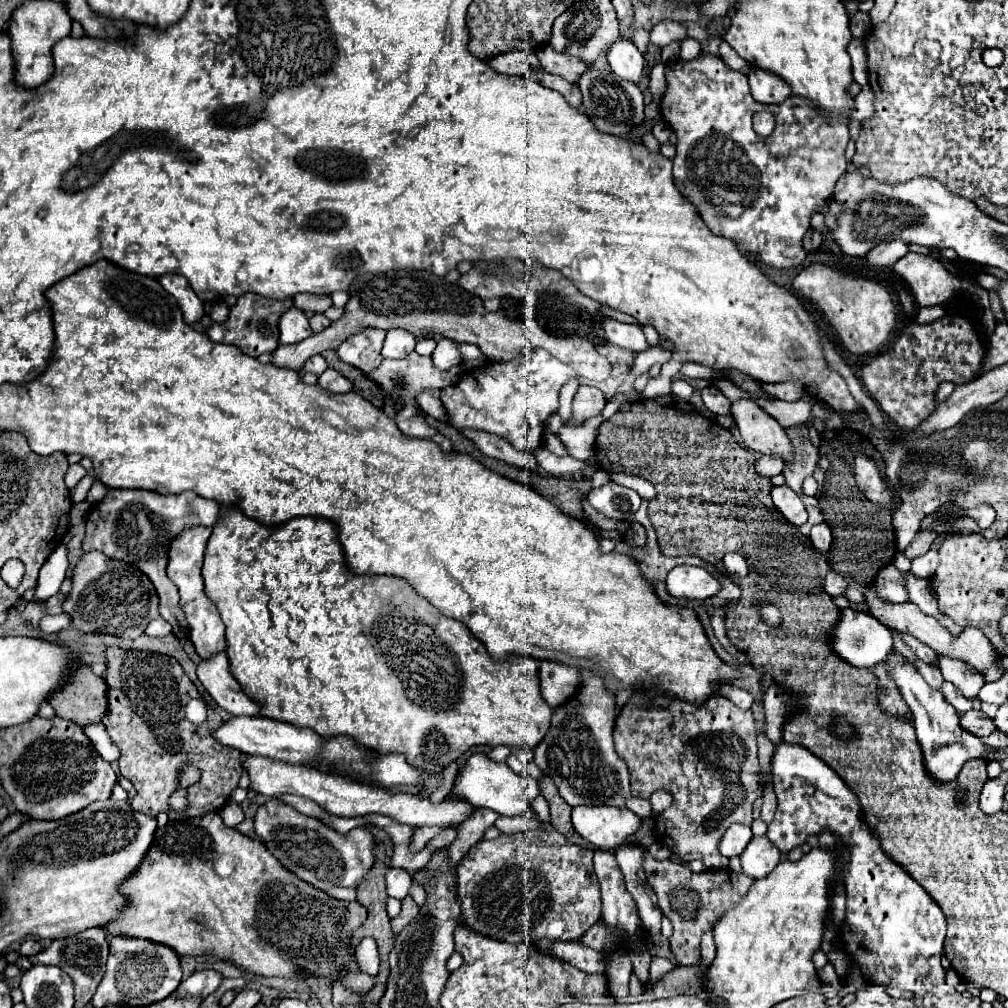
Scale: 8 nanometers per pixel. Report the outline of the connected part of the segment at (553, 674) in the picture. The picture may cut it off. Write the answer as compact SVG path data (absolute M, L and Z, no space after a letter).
M539 661L539 685L541 695L549 707L559 707L579 687L579 669L567 667L565 663Z

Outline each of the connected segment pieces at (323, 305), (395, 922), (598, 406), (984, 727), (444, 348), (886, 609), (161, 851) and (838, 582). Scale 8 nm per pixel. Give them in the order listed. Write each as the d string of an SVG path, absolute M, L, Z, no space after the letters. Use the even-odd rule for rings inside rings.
M299 293L293 297L295 307L301 311L313 311L313 313L325 313L329 307L333 307L333 301L329 295L309 295L309 293Z
M407 895L405 899L403 899L403 905L401 905L401 913L395 917L395 919L391 919L391 927L393 927L393 933L399 933L411 919L415 919L417 917L417 913L419 913L419 907L417 907L417 903L411 899L411 895Z
M581 385L573 399L573 419L579 425L589 417L599 415L601 409L605 407L605 403L607 403L607 397L601 389L597 389L593 385Z
M975 709L961 715L961 727L975 733L977 737L987 737L989 733L995 731L993 719L989 715L985 715L983 711L975 711Z
M451 339L439 341L437 343L437 349L431 355L431 359L433 359L433 365L437 369L441 369L441 371L447 371L447 369L459 365L461 363L461 355L457 351L457 343L451 341Z
M869 587L869 589L865 591L865 599L867 599L867 603L869 603L871 615L873 615L875 619L879 619L883 625L887 625L889 629L897 629L897 631L901 631L901 633L909 633L909 635L917 637L921 643L929 645L939 657L959 659L959 661L971 665L973 669L977 669L977 671L983 675L985 683L997 681L997 679L1001 679L1001 677L1005 675L1005 669L1003 669L1001 663L999 663L1003 655L999 655L999 653L995 651L995 647L991 647L989 639L987 639L977 627L965 627L959 635L953 635L953 633L949 633L941 623L937 623L935 617L923 615L923 613L919 611L919 607L913 605L913 603L885 603L885 601L879 599L879 595L875 593L873 587Z
M205 813L199 817L183 817L183 819L175 819L169 821L163 829L157 829L155 833L155 843L147 855L147 859L141 863L139 871L127 881L123 883L123 895L129 897L129 905L125 907L125 911L111 923L105 925L105 929L109 931L109 935L125 935L125 937L141 937L141 939L149 939L155 943L163 943L173 947L179 955L211 955L211 957L219 957L225 959L229 963L233 963L239 971L243 973L251 973L251 975L261 975L261 977L283 977L283 979L331 979L331 981L339 981L343 983L343 987L351 989L357 995L365 995L373 989L375 985L375 977L367 975L363 971L359 971L359 963L355 959L355 949L349 945L353 931L359 929L367 917L367 909L359 903L359 901L341 901L335 897L329 897L325 891L315 889L313 885L301 881L295 873L291 873L289 869L285 869L267 849L261 841L251 839L241 835L237 829L225 827L225 823L221 821L221 817L217 813Z
M833 571L827 573L823 589L825 589L831 597L843 597L845 591L847 591L847 587L849 587L849 583L847 583L845 577L841 577L839 573L833 573Z

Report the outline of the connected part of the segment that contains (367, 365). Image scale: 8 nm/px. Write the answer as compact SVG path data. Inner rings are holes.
M363 329L361 333L355 333L347 341L343 341L337 347L337 355L341 361L361 369L363 373L375 371L375 367L379 367L379 363L383 361L381 357L383 339L385 339L383 329Z

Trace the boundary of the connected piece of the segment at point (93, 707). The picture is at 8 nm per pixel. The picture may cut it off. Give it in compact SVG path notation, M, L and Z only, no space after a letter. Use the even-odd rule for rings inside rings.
M79 667L71 683L63 691L55 693L49 703L55 715L85 727L87 723L99 723L109 711L107 703L107 683L105 679L93 675L91 667Z

